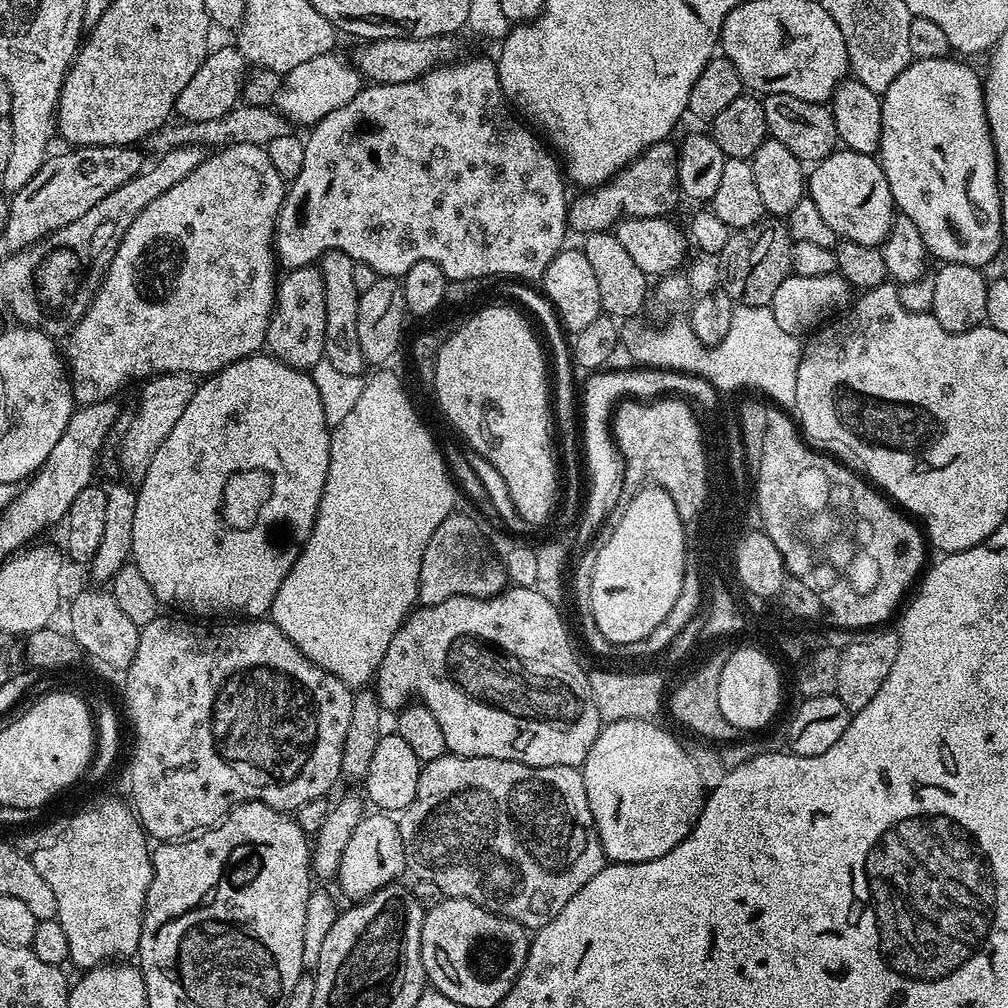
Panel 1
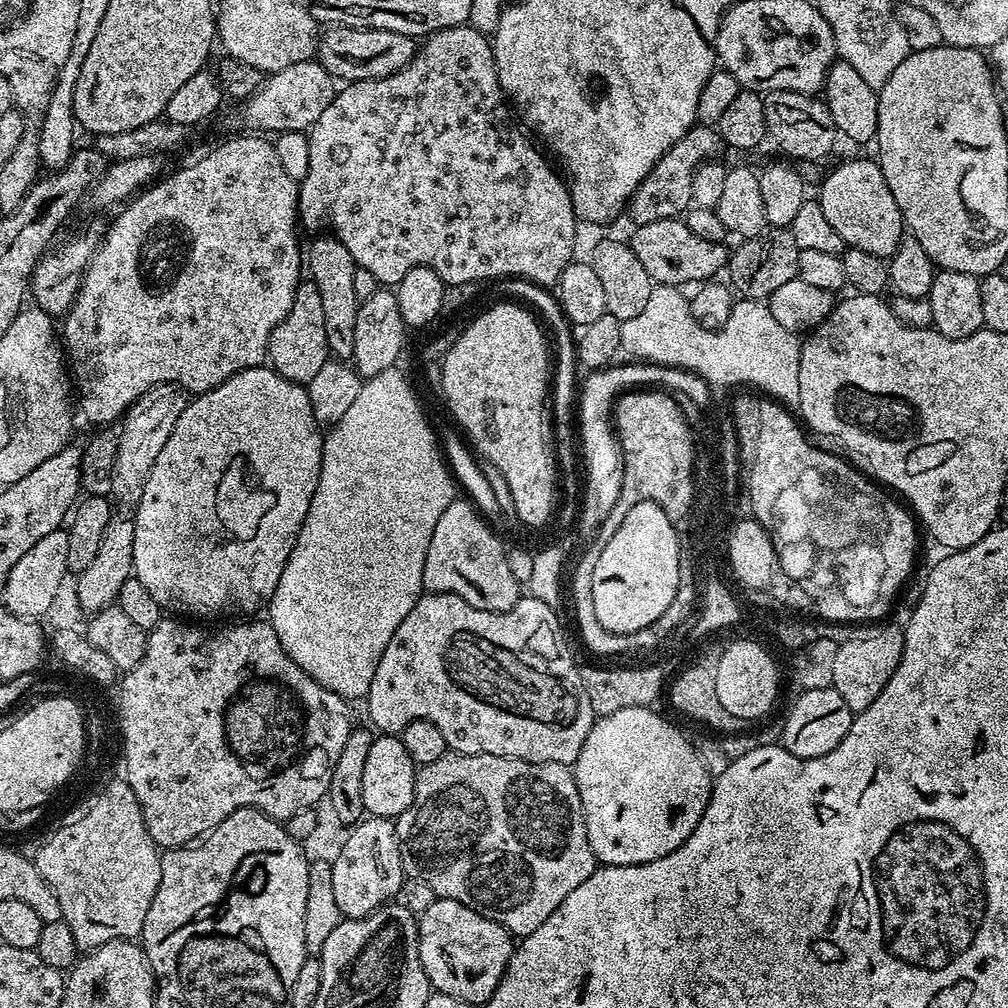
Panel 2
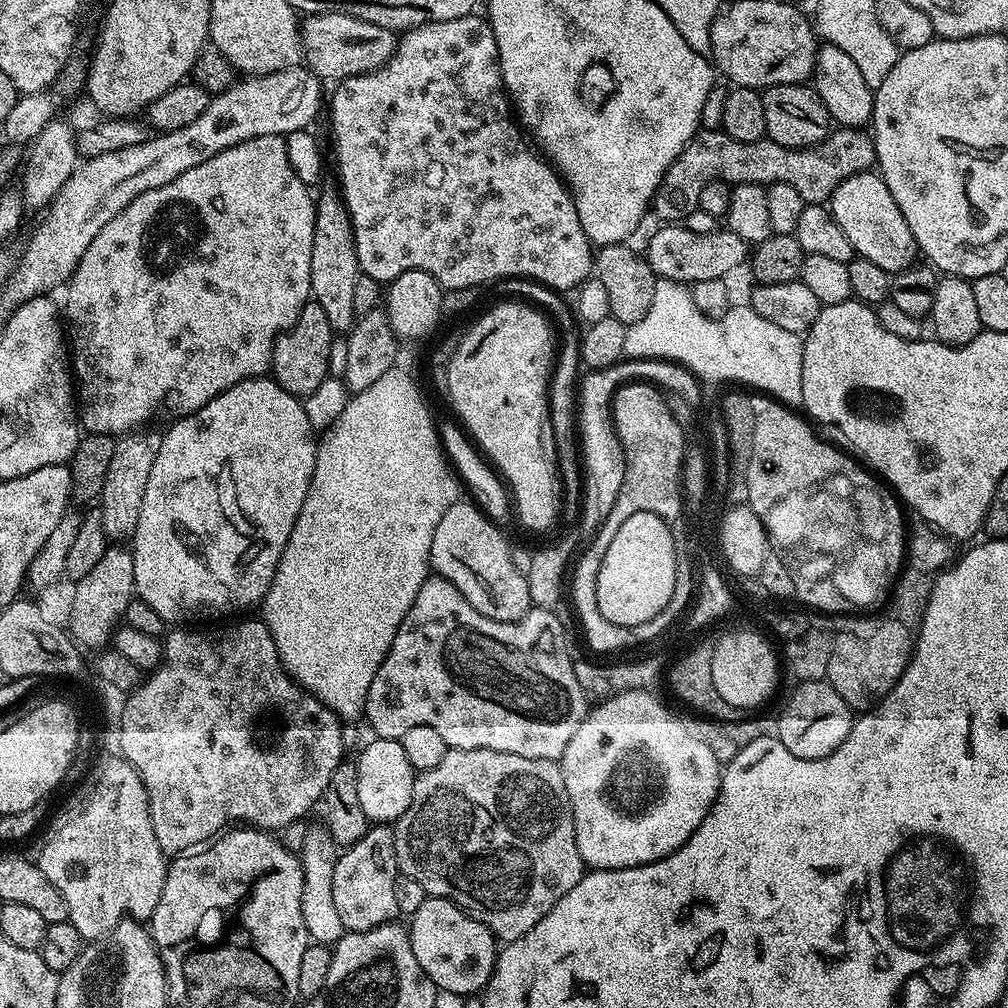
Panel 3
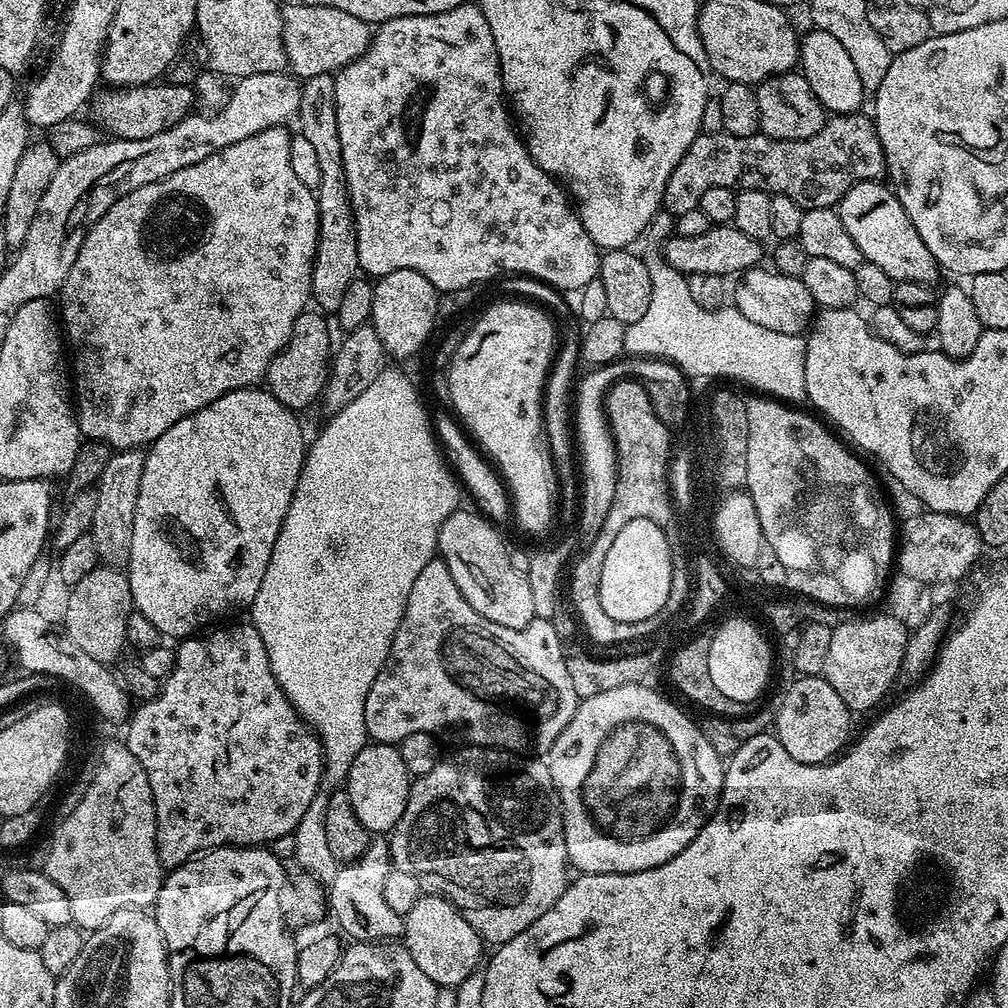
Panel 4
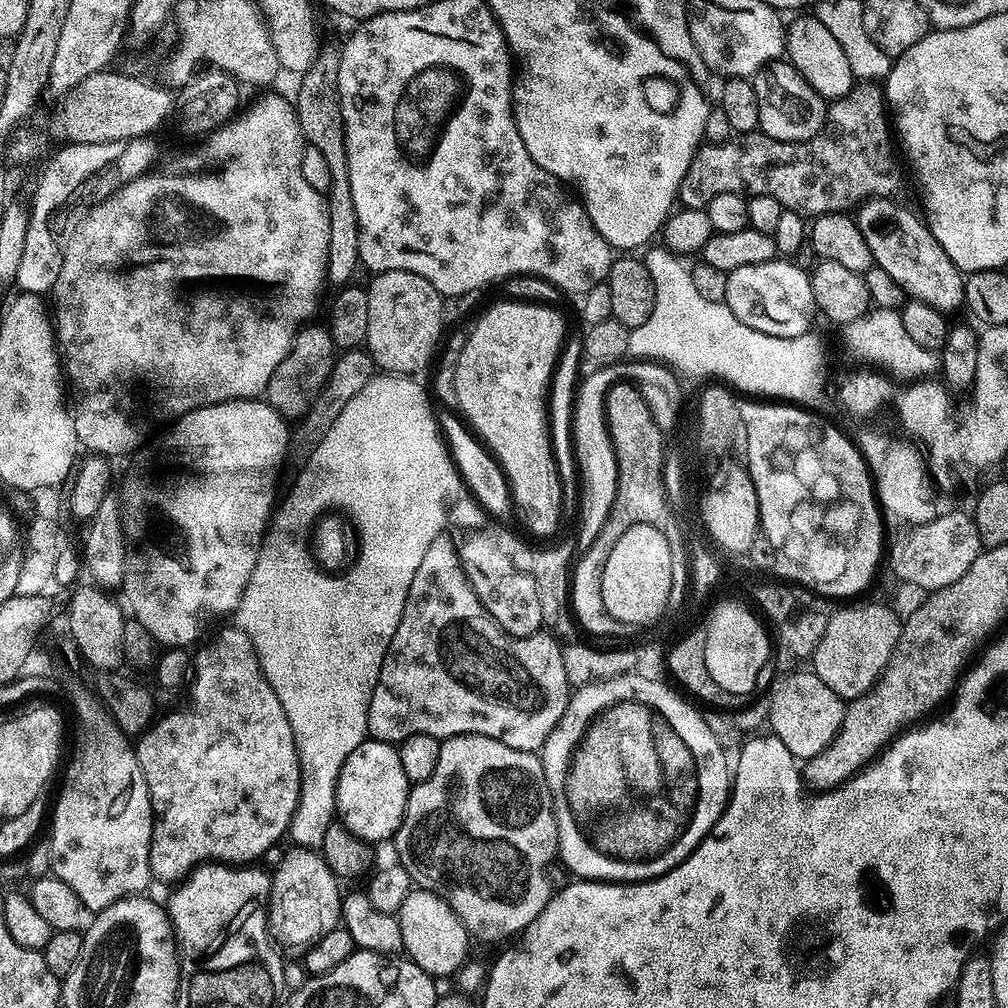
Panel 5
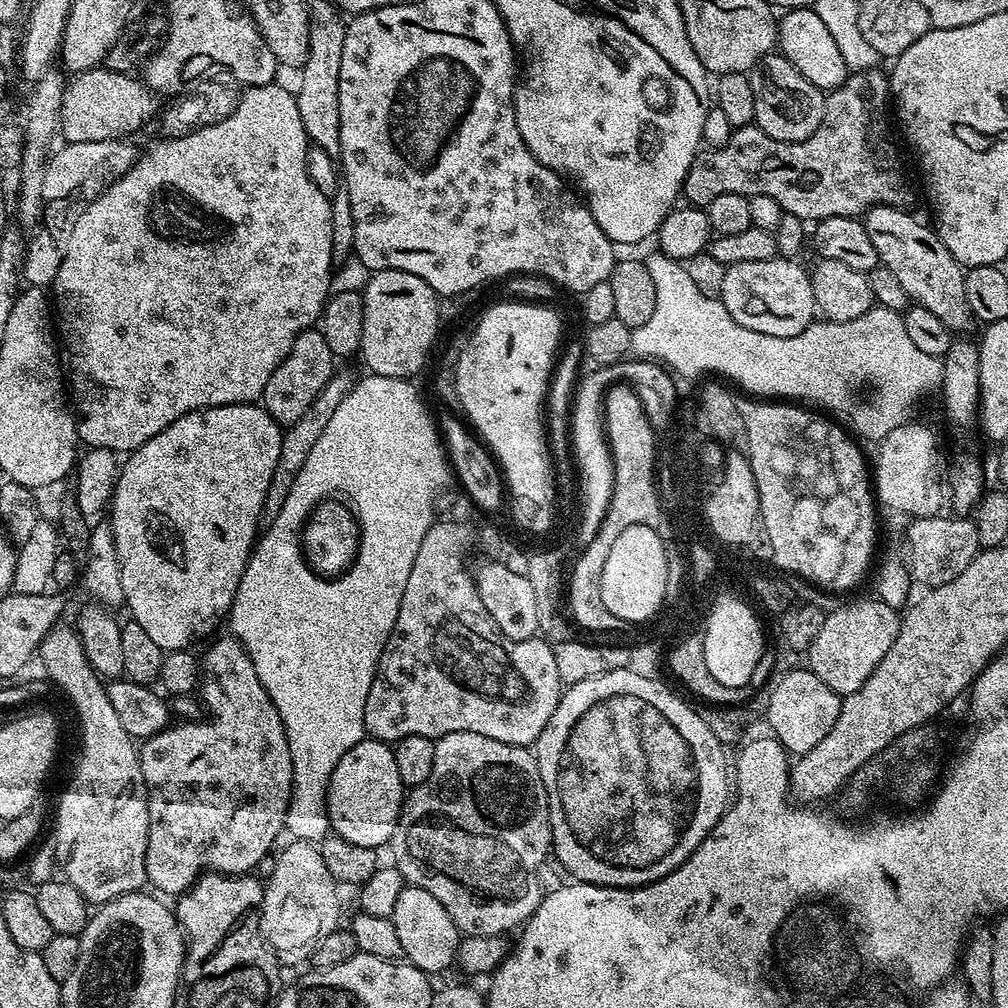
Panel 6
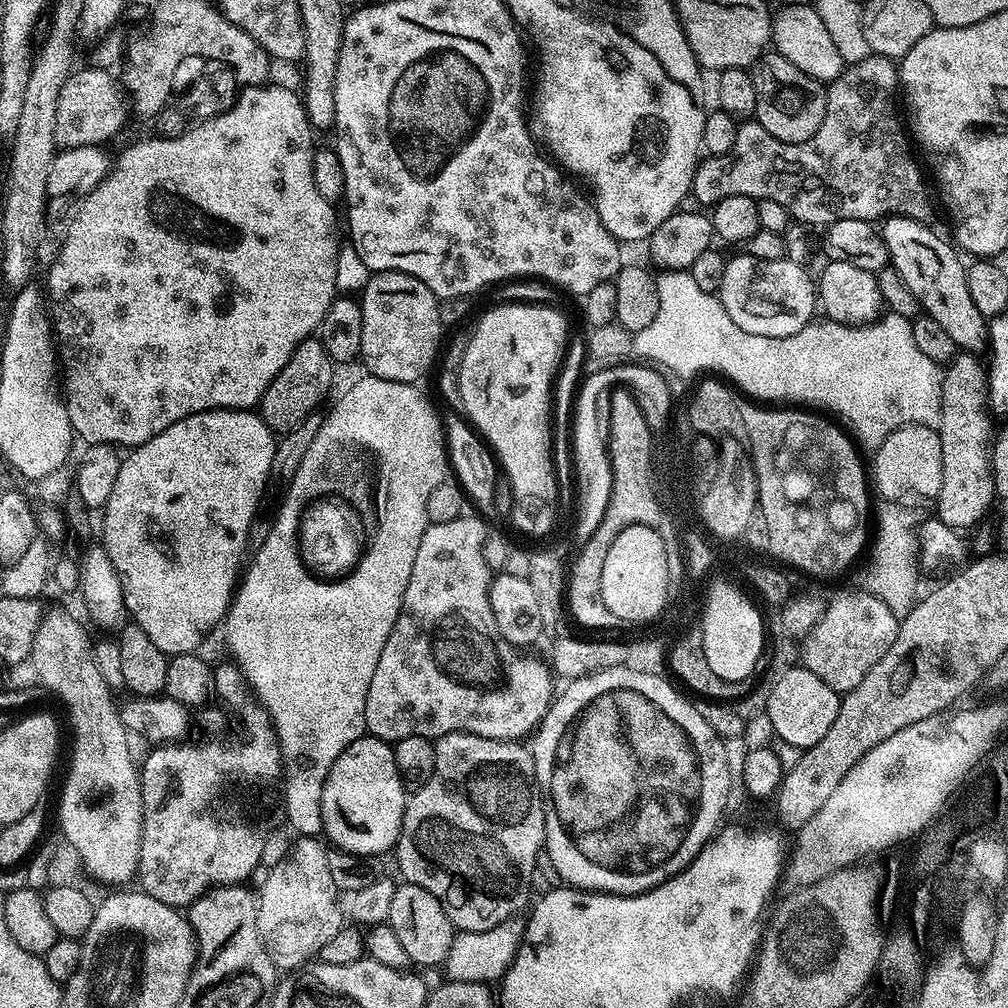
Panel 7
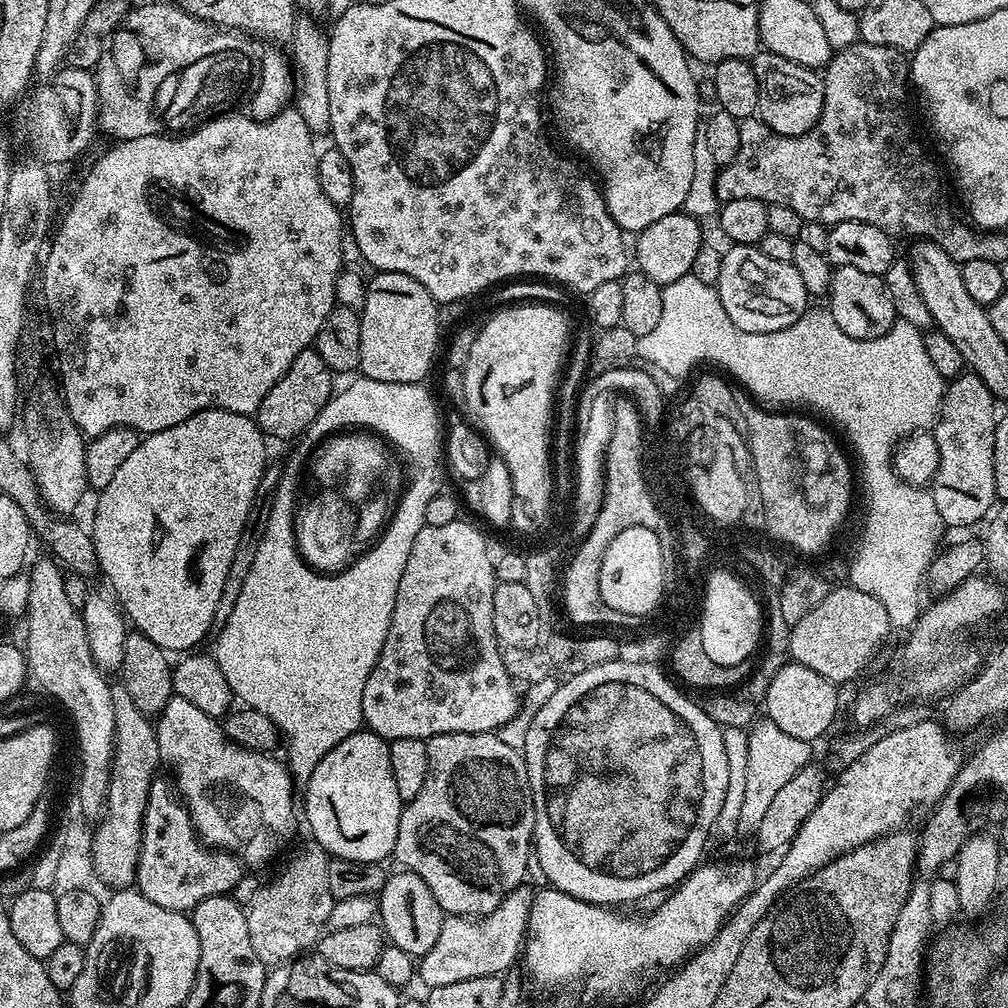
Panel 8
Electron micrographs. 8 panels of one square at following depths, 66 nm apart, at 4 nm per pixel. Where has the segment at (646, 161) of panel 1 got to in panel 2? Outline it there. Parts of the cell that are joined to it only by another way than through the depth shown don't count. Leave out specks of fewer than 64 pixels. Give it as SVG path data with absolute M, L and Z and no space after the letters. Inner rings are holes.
M697 123L685 136L678 138L674 146L670 146L658 158L658 162L646 174L646 178L638 185L636 192L626 205L626 216L633 220L633 225L649 224L655 220L675 220L683 217L692 204L692 183L694 174L701 164L715 161L726 145L720 139L715 127Z

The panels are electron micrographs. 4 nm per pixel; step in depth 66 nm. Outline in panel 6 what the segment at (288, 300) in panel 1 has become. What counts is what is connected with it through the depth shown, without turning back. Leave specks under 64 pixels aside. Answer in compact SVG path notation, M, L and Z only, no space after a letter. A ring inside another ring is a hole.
M320 330L300 332L294 346L290 346L290 354L276 367L274 374L270 374L270 382L266 382L266 390L262 397L263 408L281 426L298 422L310 410L318 394L322 394L326 382L330 382L334 371L332 363L333 354Z

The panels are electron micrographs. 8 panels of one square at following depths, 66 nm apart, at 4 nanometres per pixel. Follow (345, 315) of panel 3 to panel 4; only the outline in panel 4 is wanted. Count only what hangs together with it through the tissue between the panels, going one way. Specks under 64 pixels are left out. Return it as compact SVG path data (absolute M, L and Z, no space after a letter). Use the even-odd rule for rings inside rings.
M335 75L310 76L300 84L299 120L299 135L305 136L317 152L320 171L320 181L314 190L320 217L316 257L312 263L311 299L315 303L317 300L325 313L336 314L346 288L358 276L361 267L356 241L356 213L352 210L352 195L348 193L346 170L342 162L342 142L338 138Z

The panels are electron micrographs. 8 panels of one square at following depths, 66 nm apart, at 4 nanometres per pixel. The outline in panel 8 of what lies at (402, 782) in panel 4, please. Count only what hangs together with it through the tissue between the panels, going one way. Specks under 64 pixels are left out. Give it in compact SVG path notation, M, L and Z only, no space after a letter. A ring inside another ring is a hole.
M361 730L350 734L342 742L338 742L338 746L334 746L334 750L330 750L323 758L322 762L316 768L311 769L310 784L308 786L308 794L306 800L302 802L302 810L308 814L308 824L312 827L311 839L325 849L329 857L339 858L341 860L353 860L354 862L366 862L374 864L377 862L387 861L387 856L391 857L396 851L396 839L398 838L398 826L400 825L400 813L402 811L402 801L398 794L398 786L394 786L394 774L390 770L390 754L388 753L389 741L383 740L371 730Z

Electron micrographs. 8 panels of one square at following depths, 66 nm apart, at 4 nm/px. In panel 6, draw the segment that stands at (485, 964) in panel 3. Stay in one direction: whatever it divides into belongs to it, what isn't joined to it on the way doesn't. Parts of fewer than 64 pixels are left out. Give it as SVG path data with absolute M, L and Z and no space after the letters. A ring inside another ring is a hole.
M405 886L402 894L398 894L398 902L394 905L394 914L390 919L402 944L403 959L407 963L426 973L447 973L448 967L453 967L462 933L450 914L446 914L446 906L442 906L434 894L426 894L426 890L421 888Z

